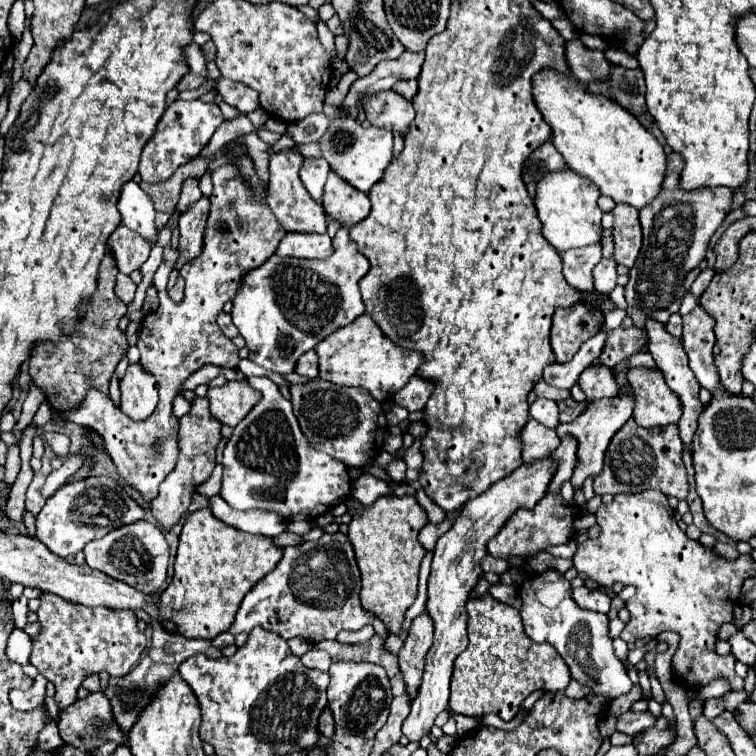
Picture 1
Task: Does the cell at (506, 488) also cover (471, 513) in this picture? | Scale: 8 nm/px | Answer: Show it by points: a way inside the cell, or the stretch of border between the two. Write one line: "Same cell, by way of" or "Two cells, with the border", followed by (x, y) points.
Same cell, by way of (489, 500)

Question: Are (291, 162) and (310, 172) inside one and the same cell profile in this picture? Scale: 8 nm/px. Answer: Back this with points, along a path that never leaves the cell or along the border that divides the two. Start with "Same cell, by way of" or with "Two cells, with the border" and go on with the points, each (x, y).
Two cells, with the border (305, 158), (299, 173), (301, 181), (309, 195), (317, 203), (324, 206)

